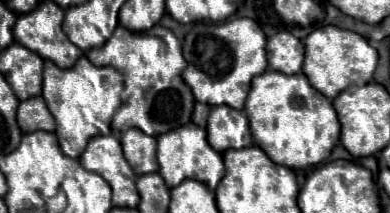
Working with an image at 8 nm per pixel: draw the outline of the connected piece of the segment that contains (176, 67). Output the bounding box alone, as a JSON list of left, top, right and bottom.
[85,25,195,135]

